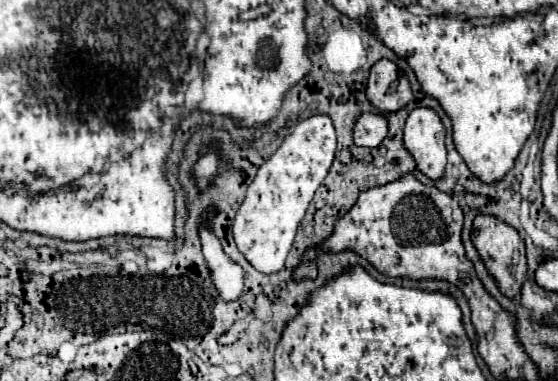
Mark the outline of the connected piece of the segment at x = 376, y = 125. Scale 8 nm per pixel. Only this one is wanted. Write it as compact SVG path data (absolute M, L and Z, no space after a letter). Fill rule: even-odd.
M364 113L354 127L354 143L362 147L378 147L388 133L388 119L382 113Z

